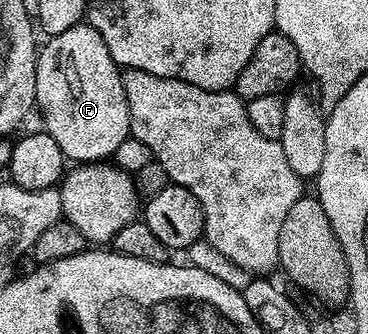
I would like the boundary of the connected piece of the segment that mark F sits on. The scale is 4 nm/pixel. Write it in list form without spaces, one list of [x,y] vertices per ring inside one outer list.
[[[82,22],[73,26],[64,33],[50,37],[46,41],[47,45],[40,47],[37,52],[35,61],[35,69],[37,70],[37,78],[35,79],[35,103],[37,112],[43,115],[42,127],[53,138],[53,142],[57,142],[57,146],[61,146],[64,157],[71,162],[103,162],[111,158],[121,142],[131,136],[131,115],[129,114],[129,102],[125,94],[125,86],[123,85],[123,72],[118,64],[109,54],[109,46],[105,46],[105,42],[101,38],[101,34],[97,34],[97,30],[92,28],[90,24]]]

